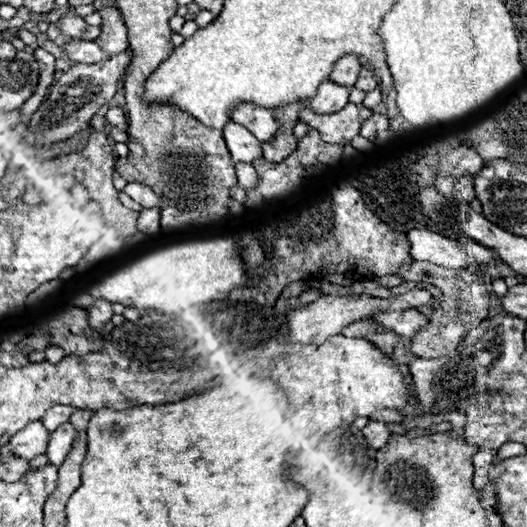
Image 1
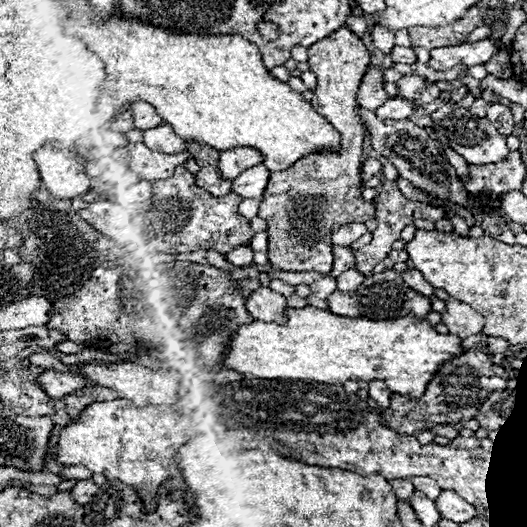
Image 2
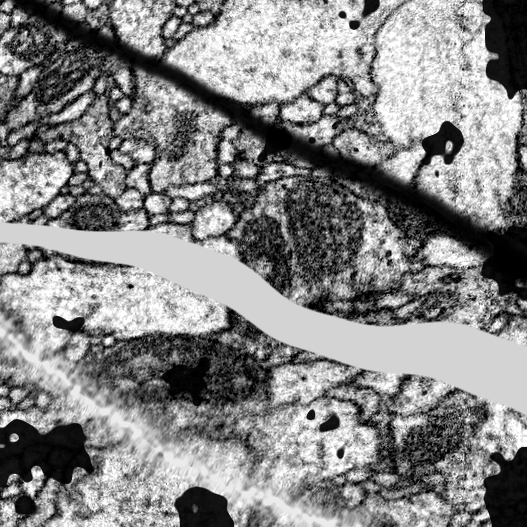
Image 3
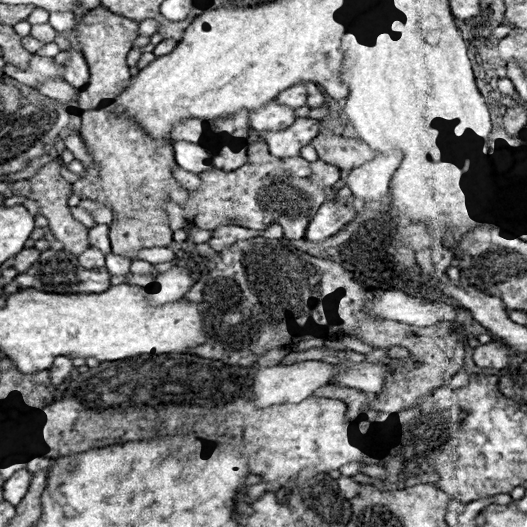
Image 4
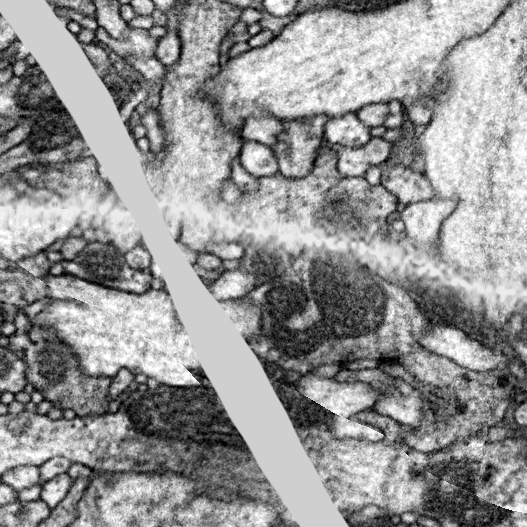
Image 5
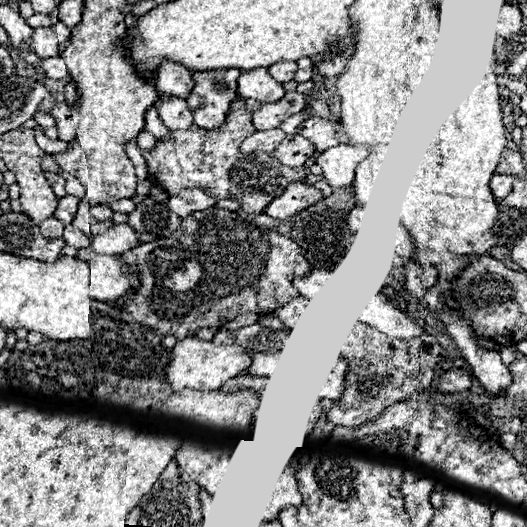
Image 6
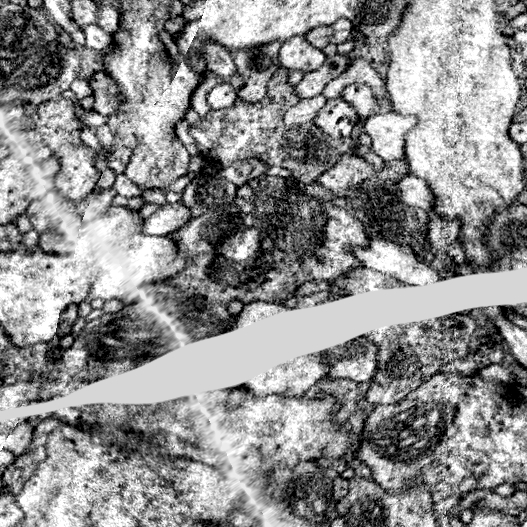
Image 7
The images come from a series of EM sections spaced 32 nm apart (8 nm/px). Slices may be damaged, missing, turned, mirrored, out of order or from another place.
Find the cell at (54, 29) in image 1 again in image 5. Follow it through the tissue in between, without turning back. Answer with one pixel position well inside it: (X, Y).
(139, 44)

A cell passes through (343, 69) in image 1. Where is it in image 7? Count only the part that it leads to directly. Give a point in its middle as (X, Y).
(321, 36)

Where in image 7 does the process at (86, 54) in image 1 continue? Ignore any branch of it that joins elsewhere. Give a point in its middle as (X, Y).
(97, 39)

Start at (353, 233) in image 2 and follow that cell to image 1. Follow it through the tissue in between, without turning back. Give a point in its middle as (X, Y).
(147, 198)

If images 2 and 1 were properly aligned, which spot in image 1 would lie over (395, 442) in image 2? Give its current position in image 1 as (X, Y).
(84, 367)

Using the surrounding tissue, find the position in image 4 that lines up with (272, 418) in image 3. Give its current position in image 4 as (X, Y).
(264, 417)

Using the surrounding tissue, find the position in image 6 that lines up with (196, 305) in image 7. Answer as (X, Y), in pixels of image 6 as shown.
(130, 333)

